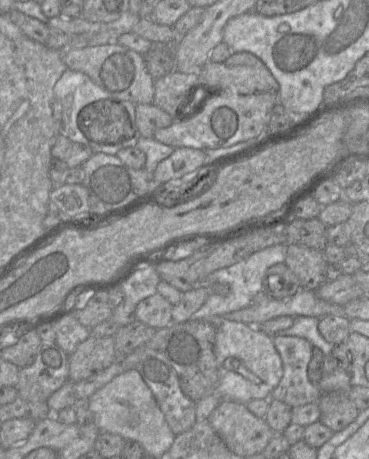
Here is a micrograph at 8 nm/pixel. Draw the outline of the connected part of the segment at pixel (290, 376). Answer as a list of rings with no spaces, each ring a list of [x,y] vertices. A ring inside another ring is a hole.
[[[296,336],[273,337],[283,365],[283,376],[272,391],[270,400],[279,400],[291,408],[317,402],[322,395],[318,383],[308,378],[308,365],[313,346],[304,338]]]

